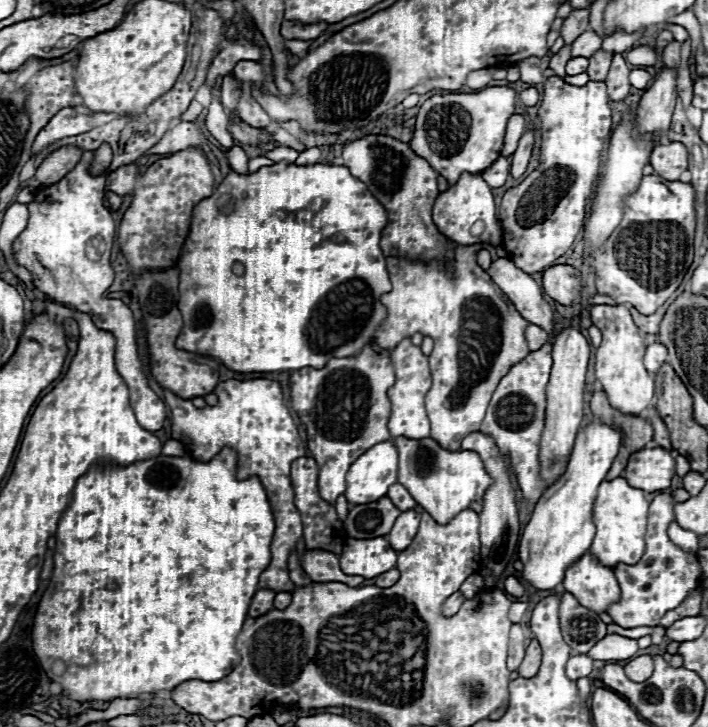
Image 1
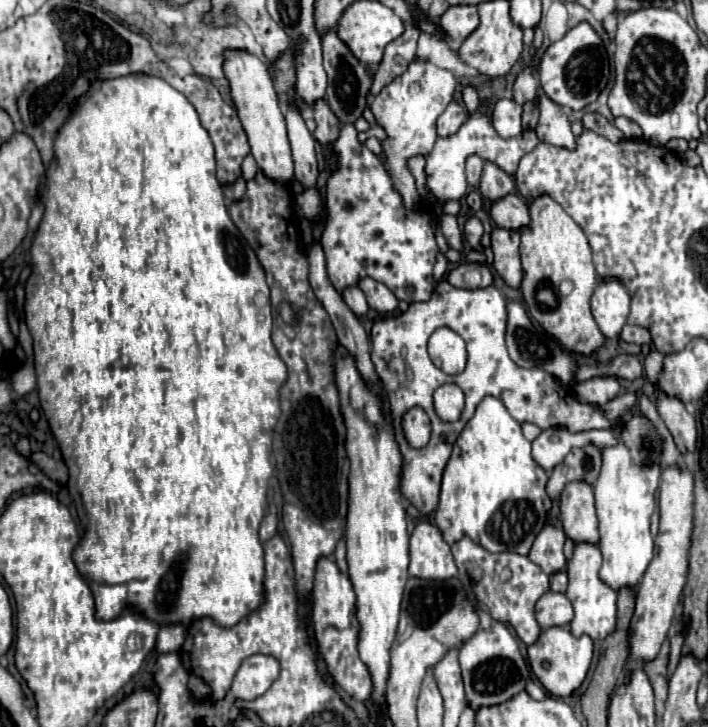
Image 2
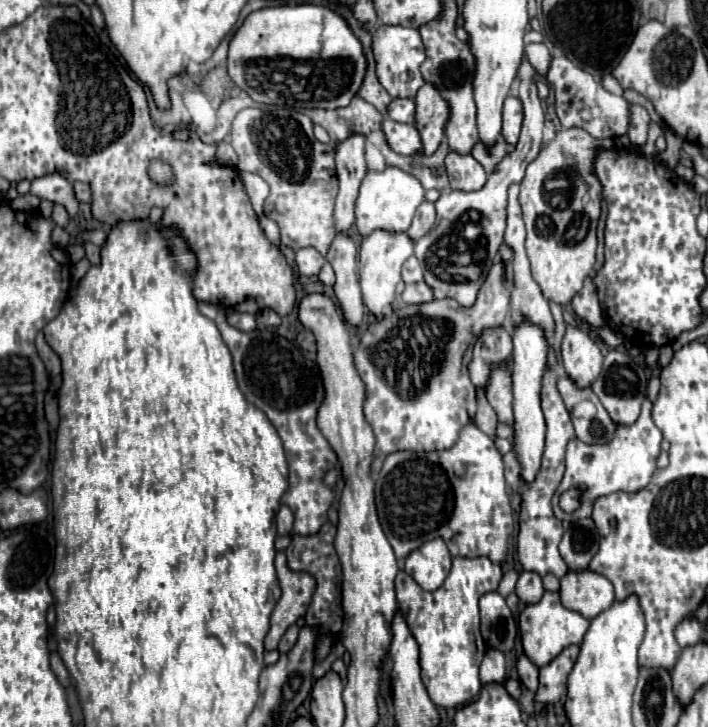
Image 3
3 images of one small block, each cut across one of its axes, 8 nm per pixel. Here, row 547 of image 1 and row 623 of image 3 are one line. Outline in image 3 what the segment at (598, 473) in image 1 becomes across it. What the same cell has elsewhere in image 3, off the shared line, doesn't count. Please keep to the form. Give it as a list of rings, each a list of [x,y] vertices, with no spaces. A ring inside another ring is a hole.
[[[544,592],[542,600],[536,602],[536,604],[530,604],[526,606],[522,612],[520,612],[520,636],[522,636],[522,646],[524,646],[524,654],[536,664],[536,666],[544,666],[548,664],[552,658],[556,658],[566,646],[572,646],[572,644],[580,644],[588,626],[590,626],[590,620],[584,618],[582,614],[574,612],[574,610],[568,610],[562,606],[560,602],[560,596],[558,592]]]

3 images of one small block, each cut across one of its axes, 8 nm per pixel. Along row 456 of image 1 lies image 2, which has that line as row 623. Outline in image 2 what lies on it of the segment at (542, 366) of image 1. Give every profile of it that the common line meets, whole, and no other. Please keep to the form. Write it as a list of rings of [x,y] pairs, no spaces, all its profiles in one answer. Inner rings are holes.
[[[462,538],[460,542],[454,542],[450,548],[456,564],[464,562],[468,574],[472,574],[474,596],[478,604],[488,606],[492,618],[498,618],[500,622],[512,626],[522,642],[526,642],[528,646],[534,644],[542,632],[534,618],[534,604],[544,592],[550,590],[550,576],[544,574],[544,570],[538,564],[534,564],[528,556],[510,552],[492,554],[482,546],[474,544],[470,538]]]

